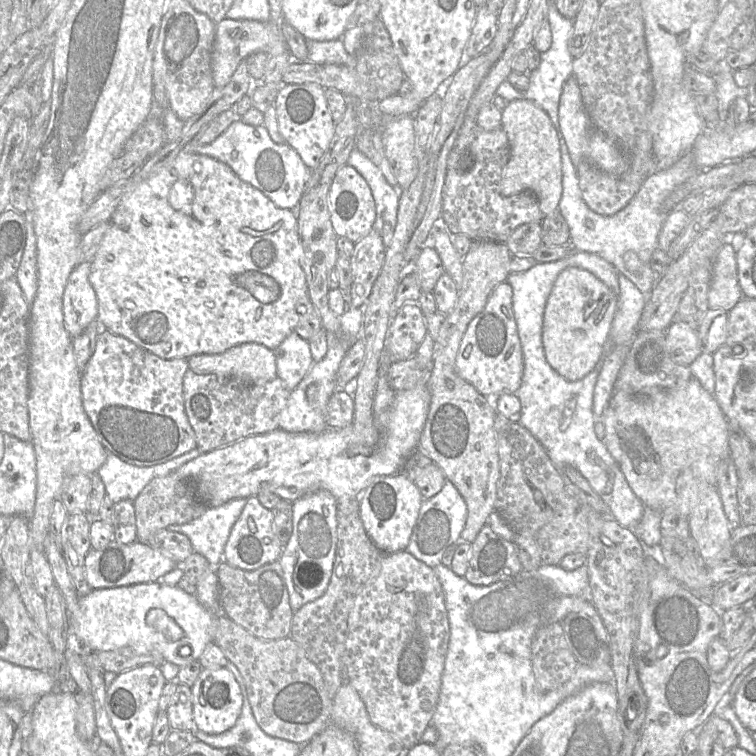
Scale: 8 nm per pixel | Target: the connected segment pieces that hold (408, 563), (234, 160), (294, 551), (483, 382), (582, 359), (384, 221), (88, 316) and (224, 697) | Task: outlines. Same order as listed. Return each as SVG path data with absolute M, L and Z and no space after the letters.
M408 552L385 554L379 575L357 595L348 617L342 657L344 683L350 684L365 704L370 721L393 734L406 750L420 742L436 710L449 644L449 622L444 593L435 571Z
M254 106L212 143L197 147L194 152L225 163L242 181L260 190L282 209L293 209L299 205L310 177L311 169L292 147L272 141L264 126L263 113Z
M326 490L308 493L292 502L293 530L279 562L292 612L321 597L326 591L337 546L337 500Z
M507 281L494 288L484 309L469 323L456 356L457 374L485 397L497 397L506 392L516 393L522 383L523 352L514 318L512 296L512 287Z
M568 267L557 276L548 297L542 328L545 357L568 381L588 375L605 350L611 324L618 309L618 295L587 270Z
M357 148L351 151L347 165L355 168L371 189L376 205L373 229L380 234L387 248L392 242L397 223L399 191L387 182L379 167Z
M92 262L79 263L69 275L63 294L64 326L71 338L97 320L98 301L89 281Z
M226 667L202 669L192 688L195 728L207 734L221 734L232 728L242 709L243 698L233 674Z

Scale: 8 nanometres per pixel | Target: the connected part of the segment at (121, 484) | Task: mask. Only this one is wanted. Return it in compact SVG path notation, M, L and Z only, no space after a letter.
M195 448L169 461L153 466L129 464L115 454L108 453L104 464L97 470L96 474L102 479L106 495L114 504L124 499L134 501L152 479L176 471L181 465L202 453Z

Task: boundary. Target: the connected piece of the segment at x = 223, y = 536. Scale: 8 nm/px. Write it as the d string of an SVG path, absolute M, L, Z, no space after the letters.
M233 499L221 506L206 508L198 518L167 530L186 535L193 551L204 556L212 567L224 560L224 548L230 531L241 515L247 499Z

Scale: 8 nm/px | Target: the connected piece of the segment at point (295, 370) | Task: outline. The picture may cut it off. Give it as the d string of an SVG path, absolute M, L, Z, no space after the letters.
M293 331L275 349L277 376L289 391L295 389L308 373L313 361L310 344Z

